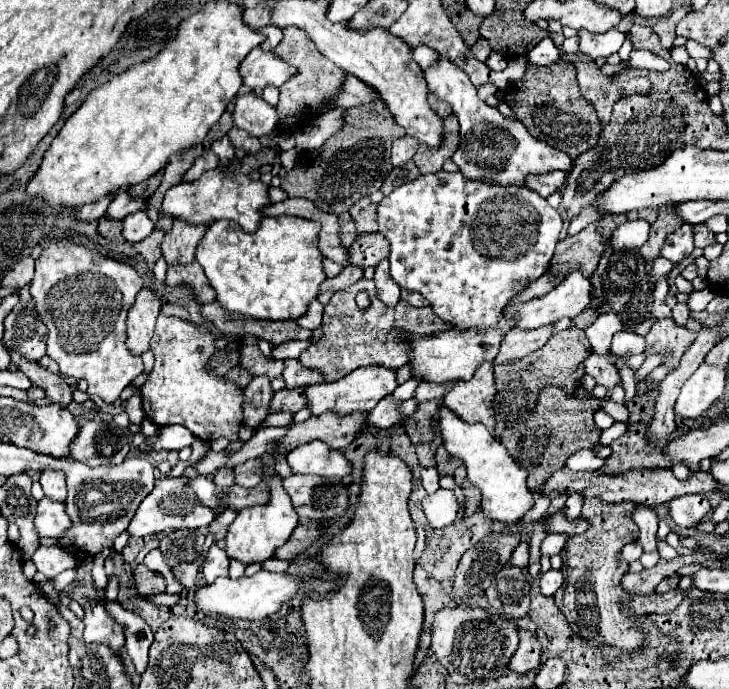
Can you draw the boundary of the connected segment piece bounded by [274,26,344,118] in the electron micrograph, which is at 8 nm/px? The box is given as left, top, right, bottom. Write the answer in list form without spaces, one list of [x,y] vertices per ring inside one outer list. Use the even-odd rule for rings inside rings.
[[[284,28],[284,38],[282,42],[276,46],[276,54],[286,60],[288,64],[298,68],[298,74],[294,74],[290,80],[286,80],[280,88],[280,102],[276,106],[278,116],[286,118],[286,114],[296,114],[296,116],[310,116],[316,110],[320,110],[320,106],[328,106],[324,102],[328,102],[330,96],[334,96],[340,90],[340,84],[344,80],[344,70],[336,68],[328,58],[320,56],[320,52],[316,50],[314,42],[298,28]]]

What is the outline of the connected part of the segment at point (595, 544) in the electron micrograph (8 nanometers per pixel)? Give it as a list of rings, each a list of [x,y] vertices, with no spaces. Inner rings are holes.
[[[592,496],[592,500],[584,502],[582,518],[588,520],[592,524],[592,528],[586,530],[584,534],[580,534],[580,536],[572,536],[568,540],[566,548],[560,552],[560,556],[564,560],[562,572],[564,572],[566,584],[554,594],[554,602],[562,610],[562,614],[566,616],[566,620],[568,620],[574,634],[584,638],[592,646],[614,646],[614,648],[624,650],[626,654],[634,654],[634,652],[642,650],[642,644],[646,640],[644,632],[642,632],[642,626],[638,626],[638,618],[648,616],[648,614],[668,614],[674,608],[678,608],[680,602],[684,600],[684,590],[680,590],[680,588],[670,590],[670,594],[650,594],[650,596],[646,596],[646,594],[630,596],[628,592],[622,590],[622,578],[628,572],[628,562],[622,562],[618,558],[618,554],[620,554],[624,544],[630,544],[638,538],[638,526],[632,520],[634,506],[636,504],[632,504],[632,502],[604,504],[604,500],[596,500],[594,496]],[[622,636],[624,636],[624,646],[618,646],[618,640]]]

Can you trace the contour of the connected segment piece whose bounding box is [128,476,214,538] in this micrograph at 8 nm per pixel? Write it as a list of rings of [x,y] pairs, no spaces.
[[[156,478],[154,490],[142,500],[140,508],[136,510],[136,516],[132,518],[128,532],[132,538],[142,538],[142,536],[150,536],[150,534],[158,534],[158,532],[166,532],[166,530],[180,530],[180,528],[204,528],[214,520],[214,514],[210,508],[204,508],[204,504],[200,504],[196,500],[196,496],[192,496],[192,490],[186,486],[188,478]]]

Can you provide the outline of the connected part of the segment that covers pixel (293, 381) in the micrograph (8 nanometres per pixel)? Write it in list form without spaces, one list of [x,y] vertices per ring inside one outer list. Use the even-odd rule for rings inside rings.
[[[286,360],[284,362],[284,380],[286,380],[286,388],[300,388],[300,386],[310,386],[310,384],[320,384],[324,382],[324,376],[320,376],[320,372],[316,372],[314,368],[304,368],[300,364],[300,360]]]

